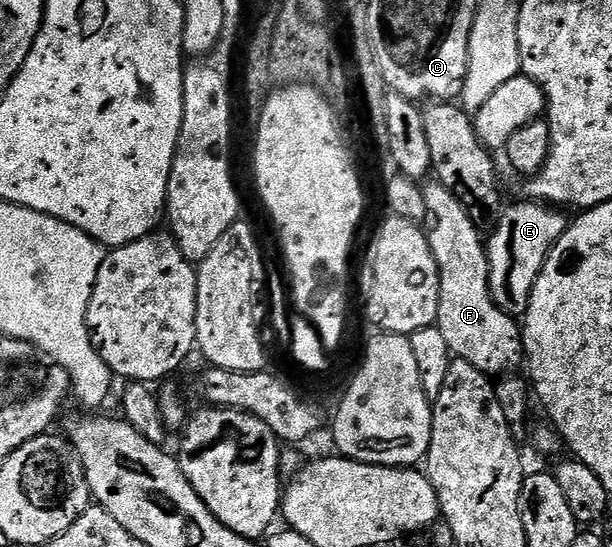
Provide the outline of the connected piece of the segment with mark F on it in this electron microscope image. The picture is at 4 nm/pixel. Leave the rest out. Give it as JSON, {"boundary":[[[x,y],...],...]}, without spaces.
{"boundary":[[[425,183],[423,190],[428,220],[432,224],[432,228],[427,229],[428,241],[434,254],[434,262],[438,262],[440,275],[435,327],[442,330],[446,346],[450,346],[455,359],[470,362],[470,366],[487,372],[492,378],[511,373],[519,364],[521,367],[524,356],[522,328],[513,317],[507,316],[496,305],[490,294],[485,237],[470,218],[466,206],[458,202],[456,195],[445,184],[431,183]]]}

